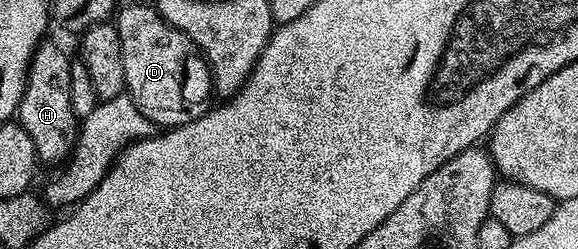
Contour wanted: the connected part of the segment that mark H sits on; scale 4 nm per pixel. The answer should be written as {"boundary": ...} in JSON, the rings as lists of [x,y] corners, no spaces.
{"boundary":[[[38,45],[27,72],[27,86],[19,104],[17,120],[29,131],[29,139],[35,144],[35,155],[40,162],[50,167],[58,166],[71,156],[75,145],[77,118],[73,103],[69,103],[69,79],[71,78],[70,56],[63,54],[59,45]]]}

